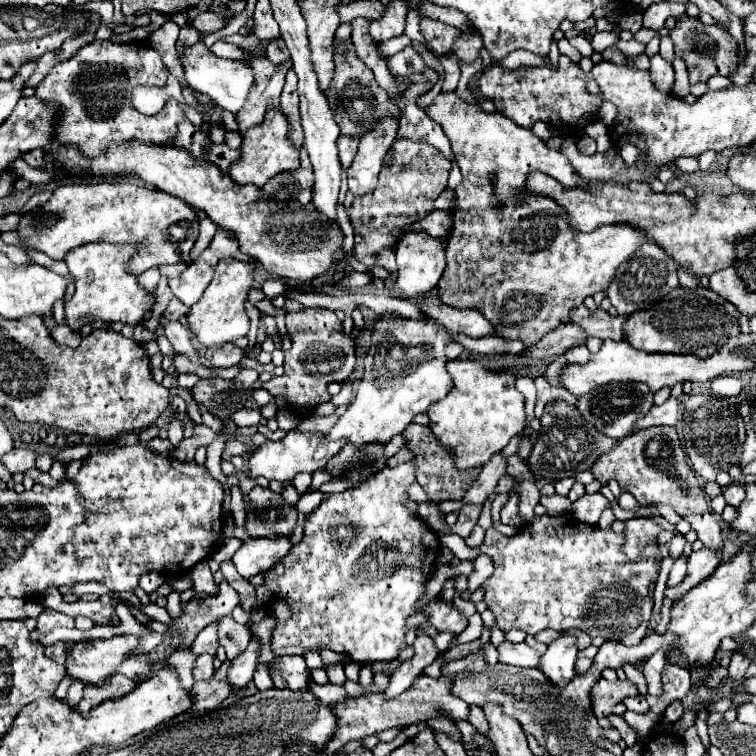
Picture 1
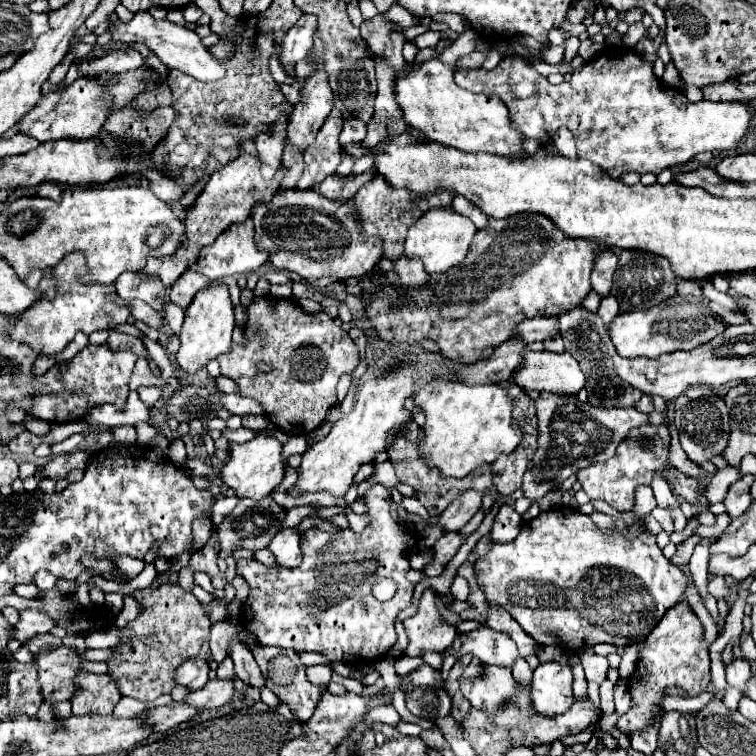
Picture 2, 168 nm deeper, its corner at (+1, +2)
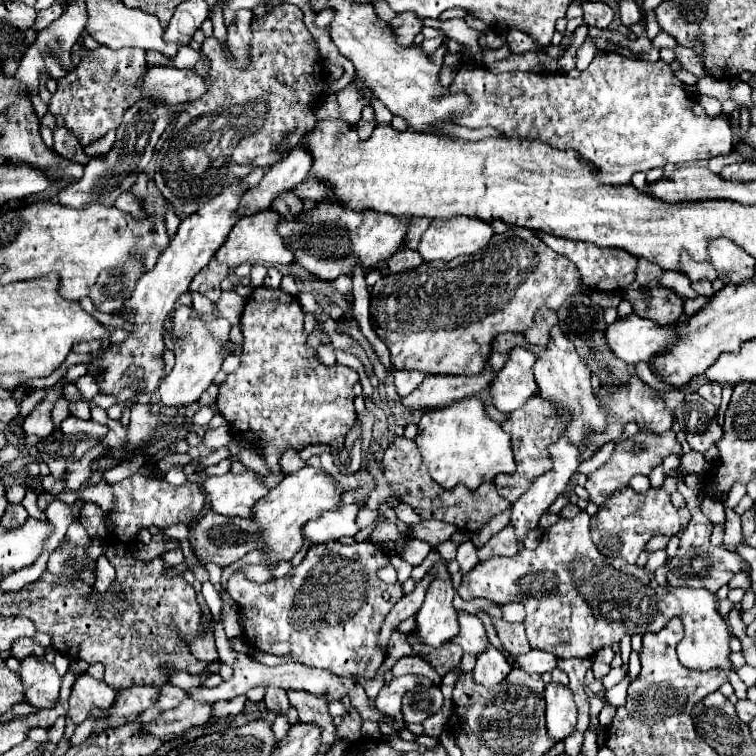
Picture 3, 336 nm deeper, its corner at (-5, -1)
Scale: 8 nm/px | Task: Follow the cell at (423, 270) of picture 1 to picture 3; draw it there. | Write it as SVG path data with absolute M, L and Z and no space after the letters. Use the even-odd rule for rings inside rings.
M457 215L449 221L431 221L417 251L425 261L451 261L457 255L471 255L479 251L493 235L493 227L479 217Z

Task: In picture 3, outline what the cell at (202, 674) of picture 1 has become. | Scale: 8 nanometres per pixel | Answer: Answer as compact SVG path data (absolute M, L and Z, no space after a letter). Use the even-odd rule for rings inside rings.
M165 685L165 687L161 687L161 691L159 691L157 707L159 707L161 711L167 711L167 709L177 707L183 699L187 699L185 689L179 689L179 687L173 687L173 685Z

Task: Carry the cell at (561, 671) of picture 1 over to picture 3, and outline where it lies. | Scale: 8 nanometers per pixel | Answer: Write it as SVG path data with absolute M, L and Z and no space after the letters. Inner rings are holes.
M549 683L545 689L547 701L547 733L559 743L567 739L577 725L577 707L573 701L573 693L569 687L559 683Z

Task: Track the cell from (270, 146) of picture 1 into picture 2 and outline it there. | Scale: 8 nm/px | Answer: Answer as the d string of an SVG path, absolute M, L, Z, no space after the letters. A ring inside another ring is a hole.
M247 152L243 154L243 160L235 158L235 162L229 162L227 166L223 166L221 170L211 174L203 192L197 196L195 204L189 208L189 212L183 220L185 222L183 246L171 256L149 258L143 272L157 274L165 286L173 286L175 280L185 272L185 268L197 260L203 246L213 244L217 240L217 236L221 232L225 232L231 224L245 222L255 202L269 202L271 200L271 196L279 190L279 182L283 178L283 174L285 174L285 166L281 164L277 174L271 180L265 180L261 176L261 158L257 154L247 154Z

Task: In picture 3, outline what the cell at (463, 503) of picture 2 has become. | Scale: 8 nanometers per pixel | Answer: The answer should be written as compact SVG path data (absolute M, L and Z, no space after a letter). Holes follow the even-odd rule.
M421 521L417 525L409 525L409 531L415 539L425 541L431 547L437 547L439 543L447 541L457 529L453 525L445 525L441 521Z

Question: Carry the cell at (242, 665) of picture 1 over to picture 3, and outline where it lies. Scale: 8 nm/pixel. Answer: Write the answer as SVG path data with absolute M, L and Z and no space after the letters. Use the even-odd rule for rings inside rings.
M185 699L175 709L163 711L153 721L143 723L141 731L151 733L155 737L163 737L171 733L181 735L191 727L207 723L209 719L211 719L211 705L201 705L201 703L195 703L193 699Z

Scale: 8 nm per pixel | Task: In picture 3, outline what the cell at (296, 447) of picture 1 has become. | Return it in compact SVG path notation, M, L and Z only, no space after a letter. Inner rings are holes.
M253 471L207 477L203 491L207 495L207 505L211 501L211 511L225 517L251 517L255 503L269 493L269 489L257 481L257 473Z

